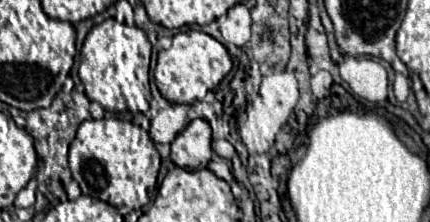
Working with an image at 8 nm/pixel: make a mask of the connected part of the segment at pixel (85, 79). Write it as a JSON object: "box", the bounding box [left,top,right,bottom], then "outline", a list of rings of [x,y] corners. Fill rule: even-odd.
{"box":[79,18,151,113],"outline":[[[115,18],[93,26],[81,48],[79,62],[79,78],[85,86],[85,94],[107,112],[146,113],[150,106],[143,91],[150,90],[150,60],[151,44],[141,28],[119,24]]]}

